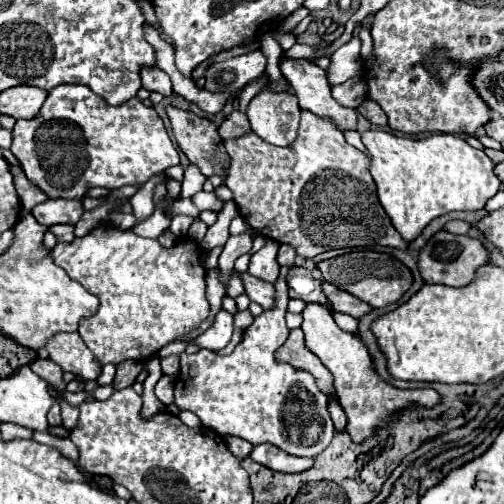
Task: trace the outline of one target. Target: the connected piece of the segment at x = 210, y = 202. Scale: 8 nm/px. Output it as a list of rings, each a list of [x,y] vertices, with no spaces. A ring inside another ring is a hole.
[[[200,191],[196,193],[196,195],[192,196],[192,200],[200,211],[208,210],[219,213],[222,209],[222,205],[224,205],[224,203],[216,197],[216,193],[214,193],[214,191],[210,191],[210,193]]]

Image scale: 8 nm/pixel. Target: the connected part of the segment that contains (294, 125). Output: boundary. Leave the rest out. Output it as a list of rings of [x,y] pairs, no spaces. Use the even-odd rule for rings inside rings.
[[[260,91],[250,101],[246,115],[252,131],[260,139],[278,147],[294,143],[300,121],[300,107],[296,95]]]

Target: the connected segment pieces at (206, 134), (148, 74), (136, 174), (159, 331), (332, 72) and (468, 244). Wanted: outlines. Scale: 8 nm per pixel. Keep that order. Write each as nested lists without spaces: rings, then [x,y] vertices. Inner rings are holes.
[[[174,105],[166,107],[166,115],[172,123],[174,139],[190,163],[206,177],[226,177],[230,157],[222,145],[218,129],[208,119],[196,117],[192,111],[176,109]]]
[[[158,67],[154,69],[142,69],[142,87],[148,89],[148,91],[156,91],[156,93],[162,93],[164,97],[168,97],[172,93],[172,83],[170,83],[170,77],[160,71]]]
[[[60,85],[48,93],[40,113],[30,121],[16,121],[10,151],[20,161],[26,177],[50,199],[82,199],[90,187],[118,189],[124,185],[146,183],[152,175],[178,165],[178,151],[154,107],[146,107],[138,97],[112,107],[84,85]]]
[[[104,223],[82,239],[58,243],[52,249],[52,257],[72,279],[82,283],[92,295],[100,299],[98,313],[80,321],[78,333],[102,365],[118,365],[126,359],[146,361],[170,341],[196,329],[208,317],[210,305],[206,301],[206,269],[200,259],[200,249],[190,239],[180,239],[172,249],[166,249],[154,239],[144,239],[132,231],[122,231],[110,223]]]
[[[354,35],[346,45],[338,47],[330,55],[330,67],[328,67],[328,83],[330,85],[340,85],[352,77],[362,75],[362,59],[360,59],[360,39]]]
[[[438,231],[422,249],[418,265],[426,283],[442,283],[450,287],[466,287],[478,267],[490,263],[490,253],[484,249],[480,239],[468,235],[452,235],[446,231]]]

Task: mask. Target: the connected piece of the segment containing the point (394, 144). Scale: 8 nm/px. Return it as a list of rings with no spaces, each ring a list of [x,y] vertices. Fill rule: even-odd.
[[[366,131],[362,133],[362,143],[366,145],[372,159],[370,173],[378,187],[378,199],[388,217],[392,219],[396,231],[406,241],[414,241],[422,233],[422,229],[440,215],[446,215],[450,211],[484,209],[488,199],[498,193],[500,179],[494,173],[494,163],[490,161],[490,157],[456,135],[432,135],[426,139],[410,139],[386,131]]]

